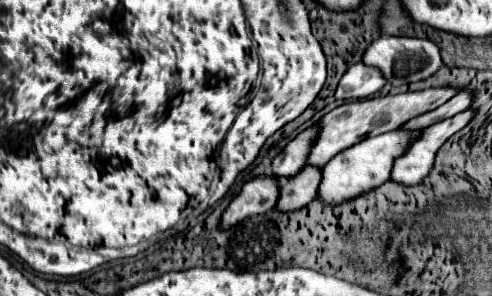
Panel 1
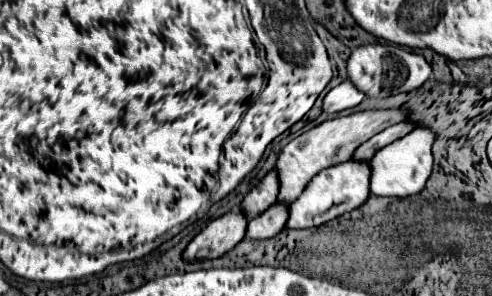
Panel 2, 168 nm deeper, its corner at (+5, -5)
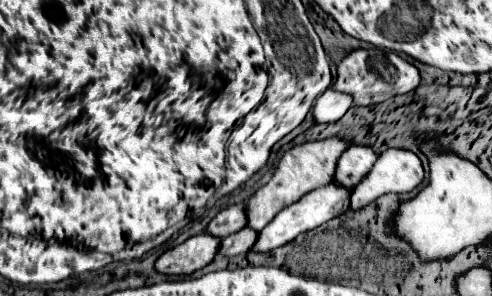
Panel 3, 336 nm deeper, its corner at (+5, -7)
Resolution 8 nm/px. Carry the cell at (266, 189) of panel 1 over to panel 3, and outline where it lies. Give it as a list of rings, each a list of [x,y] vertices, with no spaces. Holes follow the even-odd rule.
[[[198,234],[188,238],[186,242],[166,250],[154,264],[156,272],[166,276],[188,276],[206,264],[210,264],[216,256],[216,248],[220,246],[220,240],[216,236]]]

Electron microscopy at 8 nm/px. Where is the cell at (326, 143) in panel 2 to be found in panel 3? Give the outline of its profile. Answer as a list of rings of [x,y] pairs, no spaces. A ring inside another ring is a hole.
[[[316,140],[316,142],[306,142],[300,146],[290,148],[278,162],[278,168],[268,184],[258,188],[246,202],[244,202],[244,212],[246,212],[246,228],[252,228],[260,232],[282,208],[298,202],[304,194],[322,188],[332,182],[332,172],[336,170],[336,162],[340,154],[348,148],[344,140]]]

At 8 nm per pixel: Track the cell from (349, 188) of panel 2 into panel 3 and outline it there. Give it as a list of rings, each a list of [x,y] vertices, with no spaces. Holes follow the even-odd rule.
[[[332,182],[326,184],[324,188],[318,188],[316,192],[310,192],[308,196],[304,196],[304,200],[298,200],[296,204],[290,204],[266,228],[262,228],[258,232],[258,238],[256,238],[254,246],[250,248],[250,252],[270,252],[274,248],[280,248],[280,246],[292,242],[298,234],[314,230],[320,224],[344,214],[348,210],[348,196],[350,196],[348,188],[340,188],[340,186],[332,184]]]

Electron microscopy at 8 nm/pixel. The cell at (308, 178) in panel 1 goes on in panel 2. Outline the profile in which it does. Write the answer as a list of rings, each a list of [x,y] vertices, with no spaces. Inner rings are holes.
[[[282,202],[272,204],[260,216],[250,218],[246,236],[256,238],[256,240],[264,240],[264,238],[276,236],[280,230],[284,230],[284,226],[288,222],[288,210],[290,210],[290,206],[286,206]]]

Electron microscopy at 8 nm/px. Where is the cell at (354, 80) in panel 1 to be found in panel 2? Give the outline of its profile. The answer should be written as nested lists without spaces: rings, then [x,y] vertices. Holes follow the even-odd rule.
[[[344,80],[340,86],[332,88],[332,90],[324,96],[324,112],[336,114],[336,112],[354,108],[354,106],[358,106],[364,98],[366,98],[364,92],[360,92],[352,82]]]

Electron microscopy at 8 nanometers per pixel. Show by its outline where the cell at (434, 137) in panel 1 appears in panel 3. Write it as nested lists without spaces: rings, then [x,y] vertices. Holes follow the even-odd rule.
[[[390,148],[388,152],[378,156],[368,176],[352,190],[348,210],[360,210],[368,202],[388,192],[394,194],[412,192],[422,182],[422,178],[424,178],[422,162],[414,152]]]

